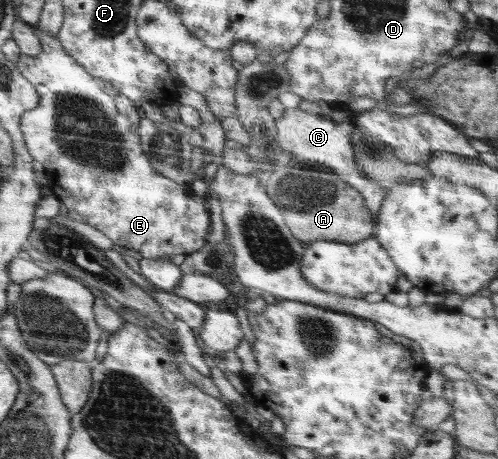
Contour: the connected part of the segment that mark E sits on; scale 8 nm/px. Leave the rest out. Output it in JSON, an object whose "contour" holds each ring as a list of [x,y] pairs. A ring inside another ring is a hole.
{"contour":[[[35,28],[34,33],[38,36],[40,45],[42,46],[40,53],[32,57],[21,55],[20,59],[16,61],[16,65],[20,73],[22,73],[22,76],[36,88],[40,101],[38,101],[38,105],[36,105],[34,109],[27,110],[23,113],[23,117],[21,118],[21,130],[30,155],[34,160],[39,161],[44,166],[45,178],[42,182],[48,185],[52,193],[67,207],[67,216],[88,223],[96,229],[99,229],[106,237],[112,240],[115,247],[119,250],[122,251],[123,249],[132,248],[136,251],[140,251],[144,258],[159,259],[159,257],[166,257],[166,255],[172,258],[174,255],[187,256],[188,254],[198,251],[205,245],[211,231],[210,213],[206,199],[194,195],[193,191],[186,193],[186,190],[175,181],[164,177],[152,169],[152,164],[150,164],[148,156],[141,148],[141,139],[138,135],[138,125],[141,118],[136,111],[136,104],[129,97],[120,93],[120,91],[109,82],[92,77],[71,55],[66,53],[57,37],[52,37],[52,35],[48,35],[48,33],[44,33],[44,31],[40,31],[40,29],[37,28]]]}

